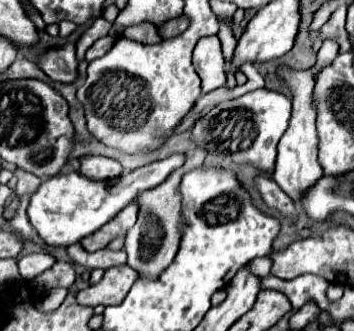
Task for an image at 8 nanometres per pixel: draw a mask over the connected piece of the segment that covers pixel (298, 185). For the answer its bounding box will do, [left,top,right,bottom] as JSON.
[274,40,338,202]

